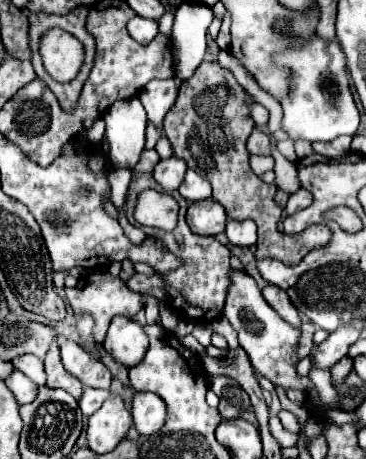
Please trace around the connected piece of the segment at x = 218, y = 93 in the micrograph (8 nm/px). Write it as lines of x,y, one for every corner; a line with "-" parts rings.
203,61
193,77
181,83
179,97
165,117
165,135
171,141
173,155
185,159
191,169
203,173
211,183
213,199
225,207
231,219
253,219
257,223
259,239
255,259
271,257
285,265
297,265
309,249
327,245
329,229
317,225
299,237
289,237
279,231
281,207
275,203
277,187
273,183
263,183
251,171
249,153
245,149
245,141
255,127
249,109
253,103
255,99
235,81
229,69
223,69
219,63

